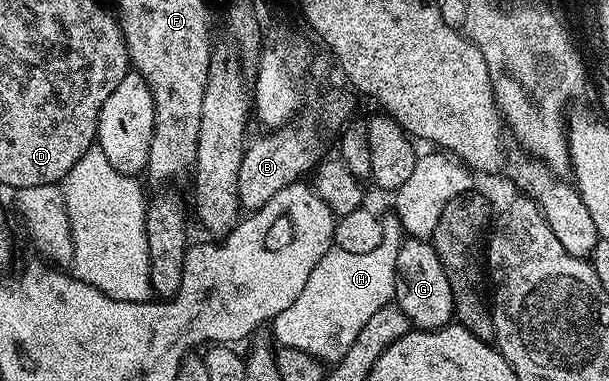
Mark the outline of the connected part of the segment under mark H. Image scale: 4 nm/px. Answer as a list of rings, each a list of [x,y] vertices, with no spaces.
[[[395,215],[383,218],[384,234],[382,243],[374,247],[374,251],[366,251],[366,255],[354,255],[350,251],[342,251],[338,248],[329,249],[326,255],[310,271],[310,279],[306,279],[306,287],[302,287],[302,295],[282,311],[270,322],[270,330],[276,336],[276,345],[285,349],[301,349],[304,353],[309,353],[324,363],[335,363],[341,361],[350,351],[350,343],[358,339],[358,331],[366,327],[366,322],[370,320],[370,315],[378,312],[378,307],[389,304],[396,295],[396,260],[402,240],[402,230],[400,219]]]

